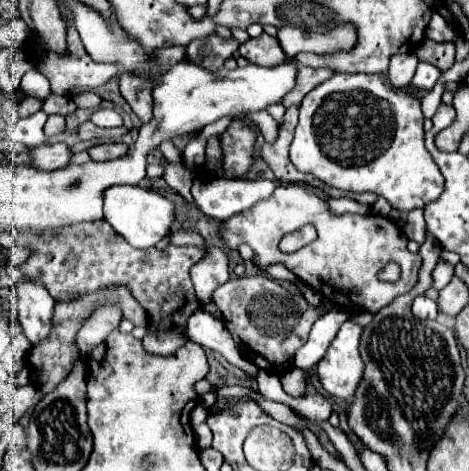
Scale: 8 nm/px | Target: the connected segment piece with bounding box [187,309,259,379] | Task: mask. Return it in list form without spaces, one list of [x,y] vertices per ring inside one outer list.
[[[205,309],[191,315],[191,319],[187,323],[187,333],[189,333],[191,341],[195,341],[195,343],[199,343],[207,349],[219,351],[231,365],[239,367],[251,379],[257,377],[259,367],[255,367],[255,363],[251,363],[249,359],[245,359],[239,353],[239,349],[237,349],[235,341],[231,339],[227,327],[221,321],[217,321],[213,315],[209,315]]]

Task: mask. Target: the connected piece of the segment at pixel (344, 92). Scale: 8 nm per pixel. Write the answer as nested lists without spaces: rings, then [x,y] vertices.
[[[337,73],[333,75],[331,79],[327,79],[325,83],[317,85],[313,91],[309,91],[305,97],[303,97],[303,103],[299,107],[299,123],[297,123],[297,129],[295,129],[295,139],[291,143],[291,161],[293,165],[303,171],[303,173],[311,173],[315,175],[317,179],[321,179],[323,183],[331,185],[331,187],[337,187],[337,189],[343,189],[343,191],[353,191],[353,193],[375,193],[379,197],[385,197],[389,201],[389,205],[393,209],[397,209],[399,213],[407,213],[411,209],[417,209],[417,207],[425,207],[427,203],[435,201],[441,193],[443,193],[443,175],[439,171],[439,167],[435,167],[435,161],[431,159],[429,151],[425,149],[423,145],[423,111],[421,111],[421,103],[403,93],[403,91],[393,91],[393,89],[387,89],[383,85],[383,75],[367,75],[367,73]]]

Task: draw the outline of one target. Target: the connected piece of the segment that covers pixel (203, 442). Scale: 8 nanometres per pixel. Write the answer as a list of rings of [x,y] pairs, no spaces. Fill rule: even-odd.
[[[201,423],[195,427],[195,437],[197,437],[197,445],[199,449],[205,449],[211,445],[211,429],[207,423]]]

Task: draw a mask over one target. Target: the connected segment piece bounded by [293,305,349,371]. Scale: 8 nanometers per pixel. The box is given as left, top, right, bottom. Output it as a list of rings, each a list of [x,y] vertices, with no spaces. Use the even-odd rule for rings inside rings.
[[[333,307],[329,313],[325,313],[323,317],[319,317],[311,329],[311,335],[307,339],[307,343],[295,353],[293,359],[293,367],[309,371],[313,365],[317,365],[323,359],[331,341],[335,339],[339,327],[345,323],[343,321],[343,311],[349,311],[347,307]]]

